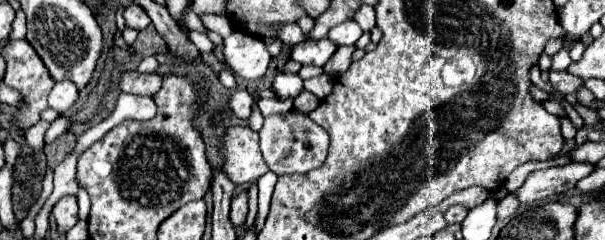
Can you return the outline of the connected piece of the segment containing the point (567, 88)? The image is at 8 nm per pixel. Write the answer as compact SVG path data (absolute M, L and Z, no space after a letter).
M551 70L549 80L551 80L553 88L557 88L563 94L575 94L583 86L583 80L577 80L577 76L569 74L567 70L565 72L553 72Z

